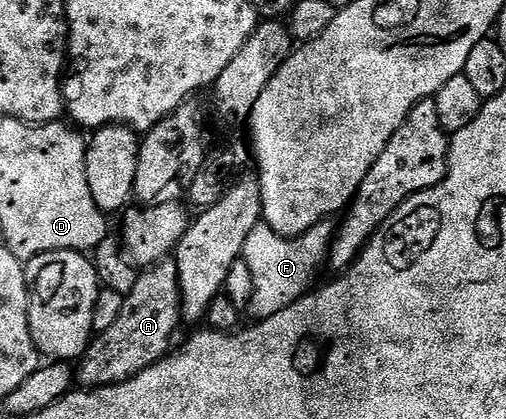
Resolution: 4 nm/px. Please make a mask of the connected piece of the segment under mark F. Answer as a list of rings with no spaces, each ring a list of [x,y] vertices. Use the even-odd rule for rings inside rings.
[[[264,221],[256,224],[244,242],[241,256],[248,265],[248,270],[252,272],[253,292],[248,311],[249,314],[255,315],[253,317],[255,320],[261,321],[288,309],[288,305],[300,301],[315,286],[314,278],[318,275],[318,266],[327,262],[330,245],[336,234],[335,224],[332,224],[333,222],[330,221],[317,223],[312,230],[306,232],[305,235],[298,236],[297,239],[285,239],[283,235],[276,233],[276,229],[272,229]]]

